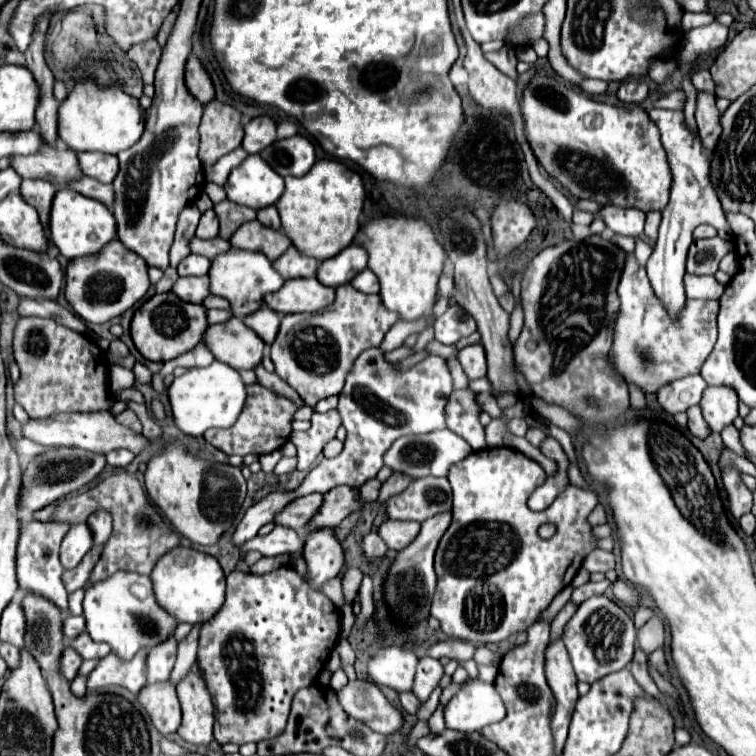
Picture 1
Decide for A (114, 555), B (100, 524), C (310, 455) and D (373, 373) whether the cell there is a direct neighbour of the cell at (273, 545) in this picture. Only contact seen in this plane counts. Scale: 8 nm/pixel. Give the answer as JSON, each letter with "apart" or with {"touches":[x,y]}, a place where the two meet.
{"A":"apart","B":"apart","C":"apart","D":{"touches":[247,540]}}

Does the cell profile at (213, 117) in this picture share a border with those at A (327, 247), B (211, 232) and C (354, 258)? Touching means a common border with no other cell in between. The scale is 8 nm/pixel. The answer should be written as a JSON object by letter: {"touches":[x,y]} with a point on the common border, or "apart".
{"A":"apart","B":"apart","C":"apart"}

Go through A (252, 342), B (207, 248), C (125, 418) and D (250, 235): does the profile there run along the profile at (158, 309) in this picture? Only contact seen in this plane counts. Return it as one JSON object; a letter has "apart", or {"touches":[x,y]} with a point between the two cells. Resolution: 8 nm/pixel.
{"A":{"touches":[205,332]},"B":"apart","C":"apart","D":"apart"}

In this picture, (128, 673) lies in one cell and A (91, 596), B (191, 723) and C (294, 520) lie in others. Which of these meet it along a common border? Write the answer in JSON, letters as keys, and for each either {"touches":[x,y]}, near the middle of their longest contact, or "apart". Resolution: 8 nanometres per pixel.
{"A":{"touches":[130,659]},"B":"apart","C":"apart"}

